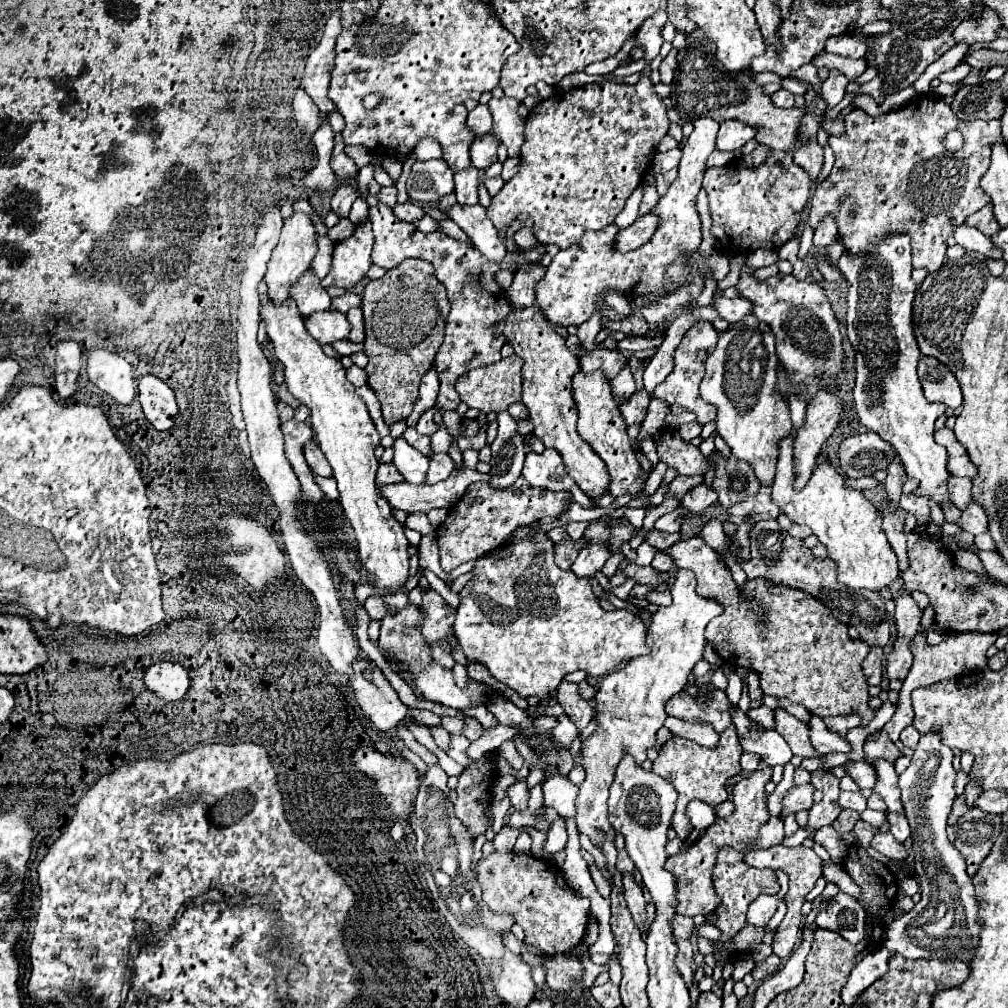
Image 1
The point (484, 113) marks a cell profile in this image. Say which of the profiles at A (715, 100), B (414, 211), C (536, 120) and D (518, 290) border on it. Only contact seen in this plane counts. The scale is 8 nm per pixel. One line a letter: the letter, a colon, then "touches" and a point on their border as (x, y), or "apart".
A: apart
B: apart
C: apart
D: apart

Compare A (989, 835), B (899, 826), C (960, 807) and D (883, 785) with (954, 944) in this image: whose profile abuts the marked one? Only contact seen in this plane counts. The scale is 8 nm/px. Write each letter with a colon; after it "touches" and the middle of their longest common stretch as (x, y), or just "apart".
A: touches (964, 859)
B: touches (908, 823)
C: touches (951, 810)
D: touches (900, 795)

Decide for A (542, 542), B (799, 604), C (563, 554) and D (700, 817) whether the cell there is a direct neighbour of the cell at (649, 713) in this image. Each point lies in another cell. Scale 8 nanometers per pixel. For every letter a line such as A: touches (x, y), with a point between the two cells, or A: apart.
A: touches (633, 657)
B: touches (704, 597)
C: apart
D: apart

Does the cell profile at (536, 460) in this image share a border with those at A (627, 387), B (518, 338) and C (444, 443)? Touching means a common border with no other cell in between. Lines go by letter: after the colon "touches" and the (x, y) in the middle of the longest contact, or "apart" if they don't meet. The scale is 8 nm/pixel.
A: apart
B: touches (564, 464)
C: apart

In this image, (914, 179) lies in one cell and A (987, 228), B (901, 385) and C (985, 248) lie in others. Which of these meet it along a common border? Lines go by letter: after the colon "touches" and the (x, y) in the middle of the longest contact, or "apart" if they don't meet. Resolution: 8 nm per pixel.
A: touches (975, 211)
B: touches (882, 242)
C: touches (955, 228)

